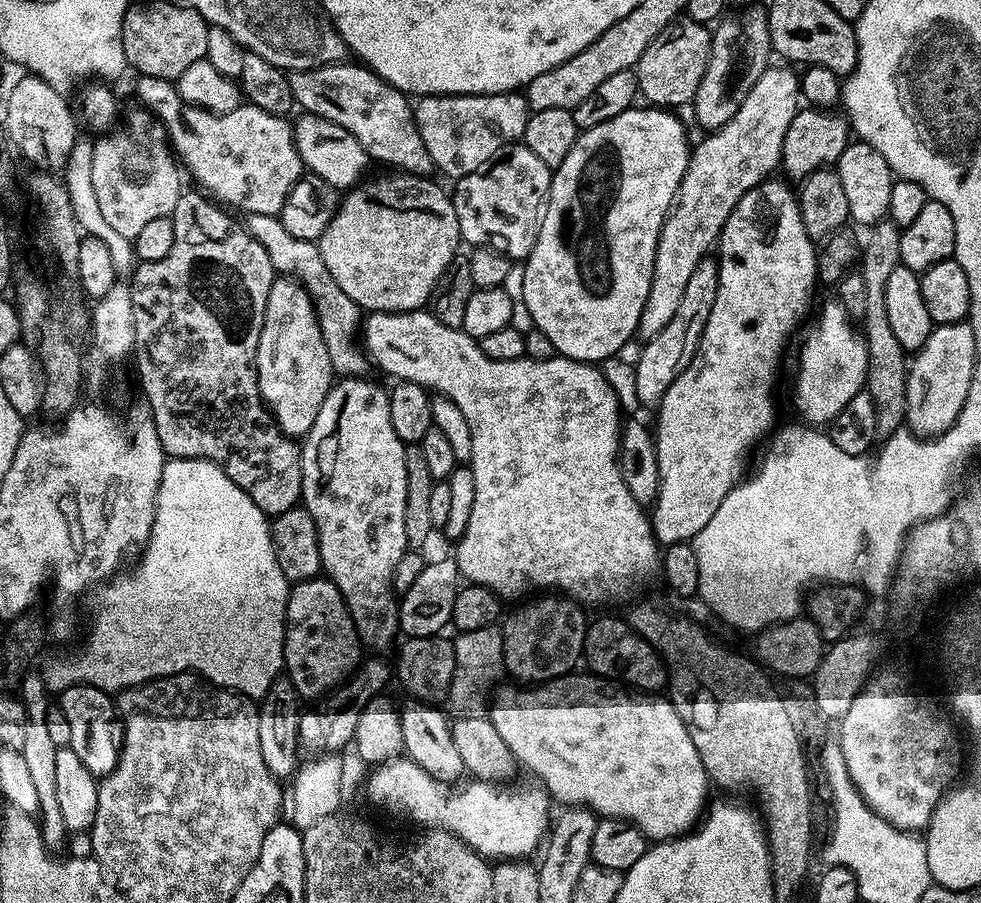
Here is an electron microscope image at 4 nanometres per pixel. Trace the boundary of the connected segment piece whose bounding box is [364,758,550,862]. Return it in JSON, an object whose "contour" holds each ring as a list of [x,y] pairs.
{"contour":[[[407,758],[387,760],[369,772],[372,773],[364,784],[364,792],[370,803],[388,812],[409,816],[414,823],[424,824],[420,826],[425,829],[443,828],[445,832],[452,832],[489,861],[516,862],[528,858],[536,847],[537,851],[545,843],[550,828],[550,797],[539,783],[512,782],[501,786],[472,778],[469,784],[447,792],[441,781]]]}

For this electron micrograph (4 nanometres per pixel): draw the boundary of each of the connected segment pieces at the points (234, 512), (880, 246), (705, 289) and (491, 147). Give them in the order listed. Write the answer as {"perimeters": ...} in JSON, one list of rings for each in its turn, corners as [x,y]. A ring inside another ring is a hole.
{"perimeters":[[[[165,459],[162,482],[158,486],[154,526],[139,556],[140,561],[133,572],[121,570],[111,580],[105,580],[95,589],[96,601],[92,604],[92,629],[88,632],[88,641],[77,656],[56,660],[49,666],[48,672],[43,673],[44,683],[49,689],[59,694],[66,691],[71,684],[92,684],[95,688],[101,688],[103,692],[119,694],[126,688],[134,688],[153,680],[163,680],[179,672],[195,672],[207,683],[215,684],[218,688],[227,688],[249,698],[264,696],[284,668],[284,615],[290,591],[290,581],[286,574],[282,574],[282,566],[278,566],[278,558],[274,554],[270,520],[264,515],[264,511],[254,506],[251,498],[213,460]]],[[[891,218],[882,219],[871,225],[867,229],[868,241],[866,239],[863,241],[862,255],[858,261],[858,271],[862,274],[862,282],[866,282],[866,310],[862,317],[862,334],[868,343],[866,390],[874,402],[876,434],[880,438],[887,438],[901,431],[908,415],[906,382],[910,360],[902,342],[898,342],[894,329],[890,327],[890,318],[886,318],[886,282],[890,278],[890,273],[901,263],[901,231],[902,229]]],[[[705,258],[694,266],[694,274],[690,274],[690,286],[682,293],[682,302],[678,310],[674,310],[674,318],[666,322],[662,334],[643,345],[640,357],[636,360],[636,396],[644,404],[659,405],[674,378],[690,366],[694,354],[700,349],[702,330],[706,330],[706,318],[710,318],[710,310],[714,310],[714,298],[718,298],[718,278],[720,265],[715,259]]],[[[519,91],[471,96],[422,96],[415,101],[414,111],[418,134],[422,134],[426,150],[430,150],[433,165],[451,178],[477,172],[509,144],[523,141],[530,115],[527,95]]]]}

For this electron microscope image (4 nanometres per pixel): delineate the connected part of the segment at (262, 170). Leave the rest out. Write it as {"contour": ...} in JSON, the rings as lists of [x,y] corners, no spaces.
{"contour":[[[140,76],[137,81],[136,92],[144,103],[141,105],[150,110],[152,115],[164,125],[167,139],[175,155],[182,161],[185,169],[188,167],[192,171],[192,176],[201,184],[199,185],[201,189],[209,188],[204,190],[211,193],[221,205],[229,209],[241,208],[244,214],[280,215],[282,206],[286,202],[286,194],[300,181],[305,171],[294,142],[292,124],[285,117],[266,114],[266,110],[258,110],[258,106],[247,102],[224,114],[208,112],[204,108],[195,108],[194,105],[187,104],[178,95],[175,83],[171,80]]]}

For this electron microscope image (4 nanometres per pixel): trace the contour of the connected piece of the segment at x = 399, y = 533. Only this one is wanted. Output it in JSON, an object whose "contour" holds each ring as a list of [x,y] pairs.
{"contour":[[[359,376],[337,379],[326,394],[322,406],[318,406],[318,418],[314,418],[314,426],[310,426],[308,435],[303,437],[300,444],[300,465],[302,466],[300,499],[302,507],[310,514],[310,518],[314,518],[323,575],[331,580],[334,586],[338,586],[342,598],[348,603],[348,613],[352,616],[357,637],[367,647],[369,644],[372,648],[384,648],[395,636],[398,636],[400,627],[398,596],[392,586],[394,566],[398,566],[398,558],[402,558],[402,554],[409,551],[408,539],[406,538],[406,454],[404,453],[406,445],[398,438],[398,434],[394,434],[394,425],[390,422],[388,392],[385,389],[380,389],[374,381],[368,379]]]}

